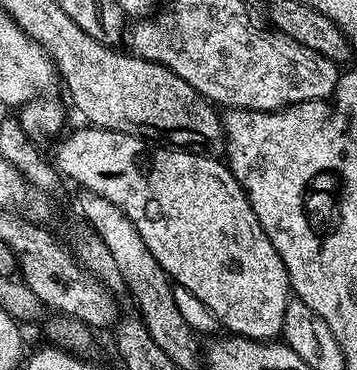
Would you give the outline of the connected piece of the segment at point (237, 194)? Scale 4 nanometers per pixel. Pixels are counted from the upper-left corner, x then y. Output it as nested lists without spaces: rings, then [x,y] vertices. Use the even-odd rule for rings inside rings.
[[[91,124],[85,125],[83,128],[85,130],[76,130],[73,134],[65,133],[63,137],[59,139],[61,142],[56,146],[56,158],[54,157],[56,170],[59,171],[67,181],[69,178],[70,181],[77,182],[78,185],[84,186],[80,188],[83,188],[87,193],[102,196],[106,200],[110,200],[110,204],[117,206],[134,224],[134,228],[138,230],[138,236],[142,238],[146,244],[146,248],[148,248],[154,256],[154,260],[158,260],[160,267],[168,273],[169,279],[171,279],[175,285],[186,288],[190,292],[194,292],[194,296],[198,296],[198,300],[202,300],[202,304],[206,304],[206,308],[210,308],[210,312],[214,312],[217,323],[219,323],[223,329],[224,326],[228,329],[225,331],[227,331],[229,335],[239,336],[241,338],[253,338],[259,342],[275,339],[284,329],[286,304],[290,301],[288,273],[282,264],[282,260],[278,256],[278,252],[274,248],[274,244],[270,244],[270,236],[266,236],[262,224],[258,224],[258,216],[254,216],[254,208],[250,208],[248,197],[244,194],[243,188],[240,187],[238,180],[232,175],[227,165],[216,156],[193,154],[190,150],[178,150],[169,148],[164,144],[153,144],[151,141],[143,138],[136,138],[134,135],[127,134],[126,132],[102,130],[99,126],[93,126]]]

